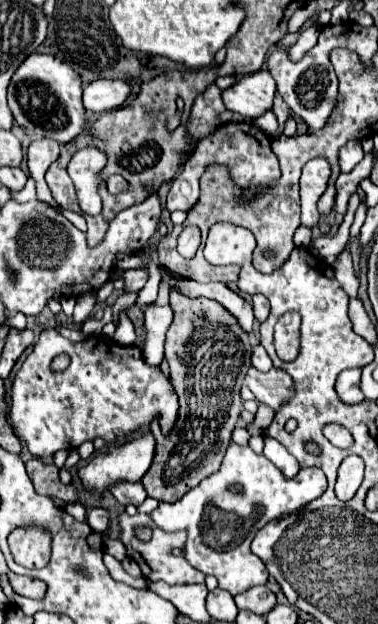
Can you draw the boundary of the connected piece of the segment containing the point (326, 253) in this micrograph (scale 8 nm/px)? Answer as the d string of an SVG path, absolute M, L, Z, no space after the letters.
M354 194L350 198L350 202L348 202L348 208L346 208L346 214L344 214L344 222L340 224L336 236L320 236L320 238L314 240L314 248L320 252L320 258L326 258L328 264L334 264L336 256L344 250L344 246L346 246L346 242L350 238L348 230L352 226L352 218L354 218L354 212L356 212L358 204L360 204L360 196Z

